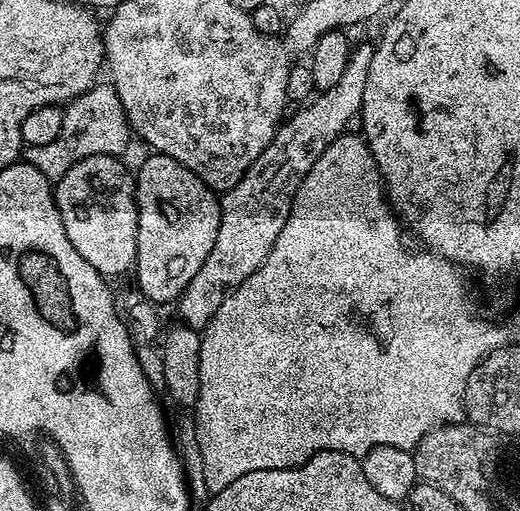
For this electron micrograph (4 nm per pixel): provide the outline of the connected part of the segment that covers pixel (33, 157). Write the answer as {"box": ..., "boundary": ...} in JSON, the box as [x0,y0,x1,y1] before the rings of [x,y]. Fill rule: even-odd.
{"box":[23,84,130,180],"boundary":[[[110,84],[91,86],[85,94],[72,99],[63,107],[64,119],[62,132],[58,132],[58,140],[50,140],[50,144],[30,146],[23,151],[23,161],[29,162],[38,172],[42,172],[50,180],[58,180],[78,160],[86,156],[123,155],[128,146],[130,127],[128,117],[118,100],[118,92]]]}

